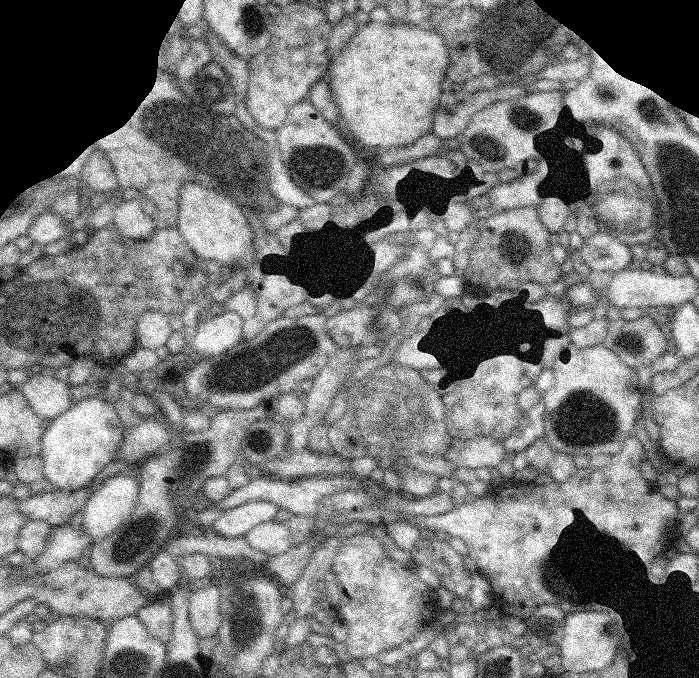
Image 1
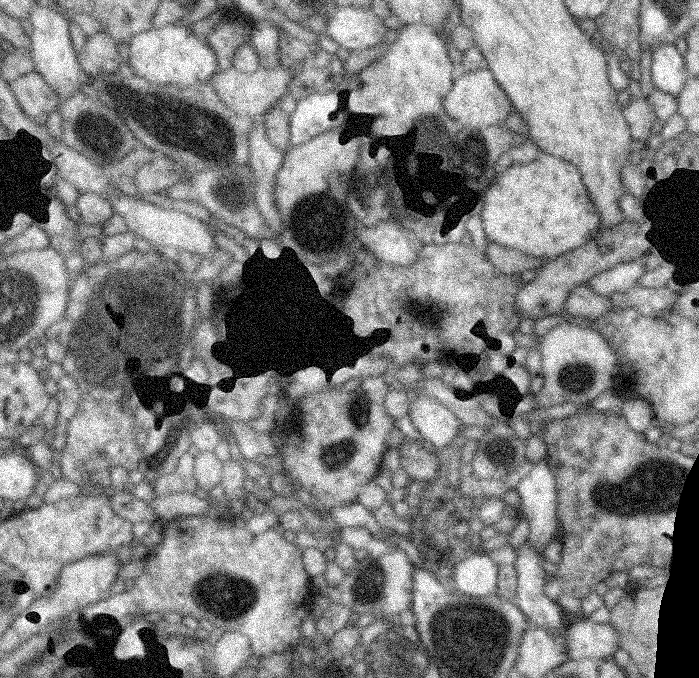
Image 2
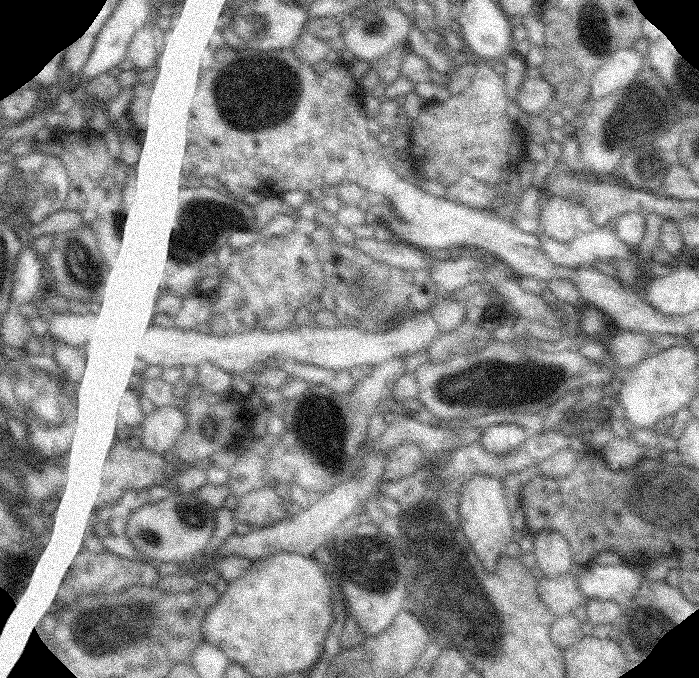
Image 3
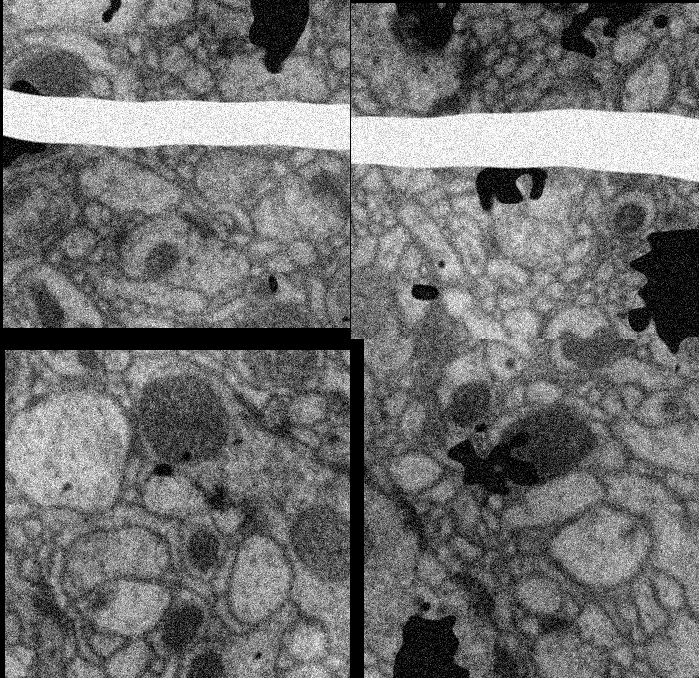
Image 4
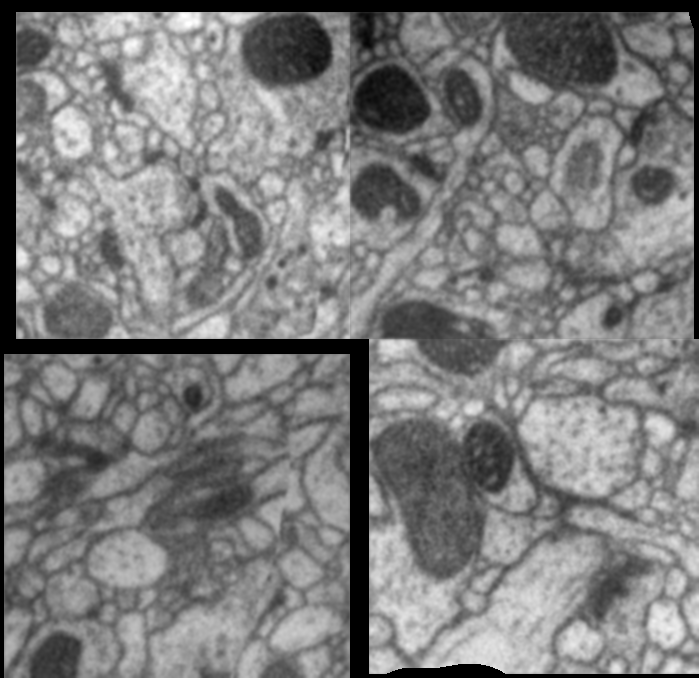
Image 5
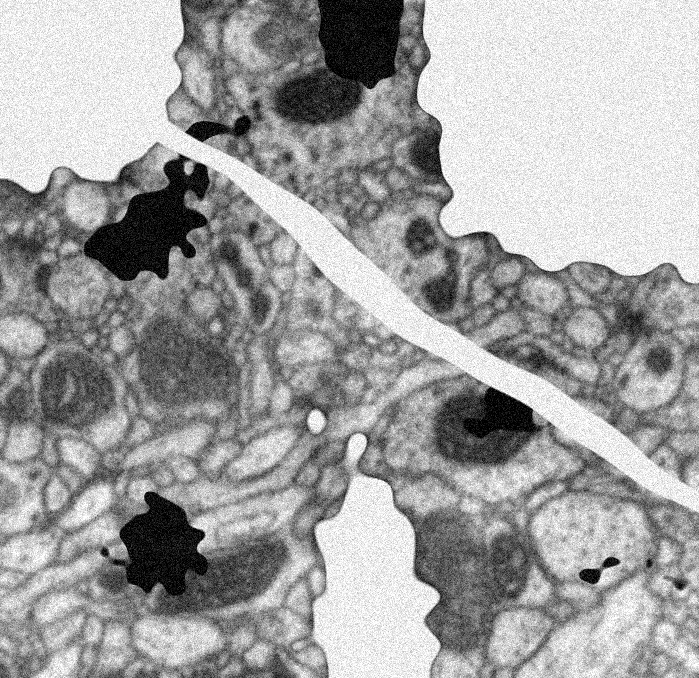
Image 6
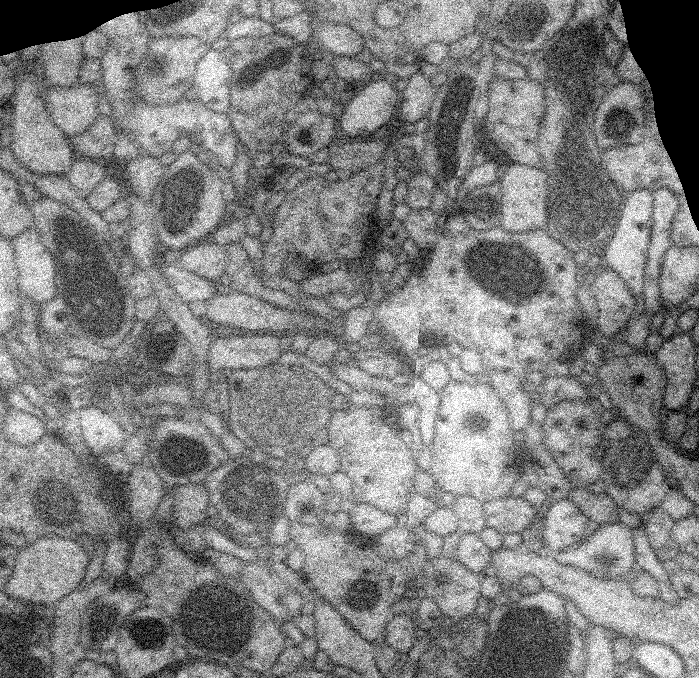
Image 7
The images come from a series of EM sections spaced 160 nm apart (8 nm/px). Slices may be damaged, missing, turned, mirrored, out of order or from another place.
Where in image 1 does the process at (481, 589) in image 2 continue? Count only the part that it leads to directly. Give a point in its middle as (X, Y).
(688, 333)

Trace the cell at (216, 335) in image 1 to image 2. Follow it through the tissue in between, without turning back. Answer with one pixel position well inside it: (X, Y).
(318, 112)

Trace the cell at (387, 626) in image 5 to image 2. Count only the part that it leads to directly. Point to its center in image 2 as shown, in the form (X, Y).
(424, 1)

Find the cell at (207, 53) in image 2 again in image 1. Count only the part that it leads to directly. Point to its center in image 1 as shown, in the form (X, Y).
(81, 441)

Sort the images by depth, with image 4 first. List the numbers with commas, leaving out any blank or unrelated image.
4, 7, 1, 3, 5, 6, 2

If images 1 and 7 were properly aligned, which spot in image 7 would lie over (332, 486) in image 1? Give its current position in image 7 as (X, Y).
(240, 323)

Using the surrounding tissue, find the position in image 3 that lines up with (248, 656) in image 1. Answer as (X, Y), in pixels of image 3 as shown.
(612, 120)

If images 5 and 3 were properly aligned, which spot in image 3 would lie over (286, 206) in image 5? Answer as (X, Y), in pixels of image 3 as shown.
(342, 217)

